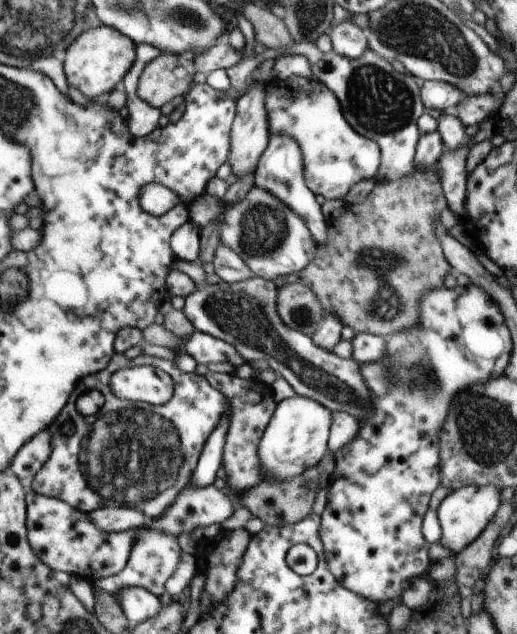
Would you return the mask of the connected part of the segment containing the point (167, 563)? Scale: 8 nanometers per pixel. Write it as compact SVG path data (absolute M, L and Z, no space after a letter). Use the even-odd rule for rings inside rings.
M146 527L137 529L136 541L131 548L125 567L112 576L97 578L94 581L89 580L92 590L99 588L116 597L114 593L121 588L139 586L160 598L161 593L163 593L163 585L175 571L182 551L174 537L147 530Z

